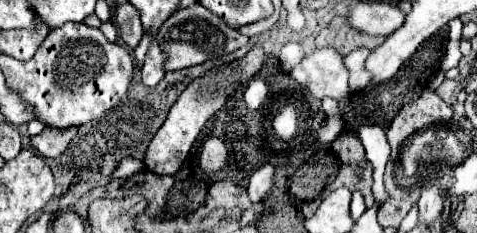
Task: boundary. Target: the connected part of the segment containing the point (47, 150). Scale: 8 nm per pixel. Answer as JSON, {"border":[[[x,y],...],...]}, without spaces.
{"border":[[[43,129],[39,135],[29,137],[31,147],[37,149],[43,157],[57,157],[65,151],[69,141],[75,137],[77,129],[67,129],[67,131],[57,131],[57,129]]]}

